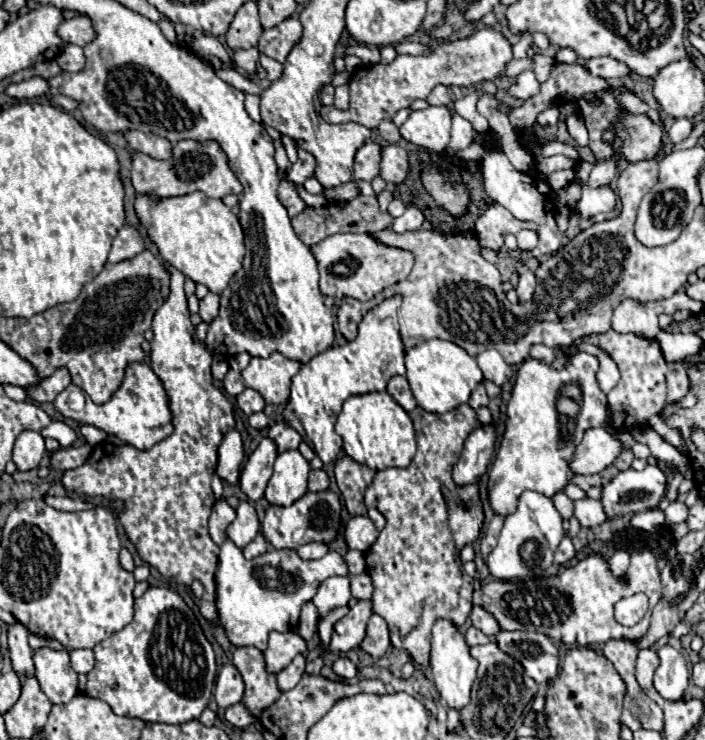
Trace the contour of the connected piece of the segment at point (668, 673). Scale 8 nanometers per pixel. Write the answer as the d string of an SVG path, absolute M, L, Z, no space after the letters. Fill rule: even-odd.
M664 646L658 650L660 666L654 674L654 688L666 700L680 700L688 686L688 666L684 656L672 648Z

